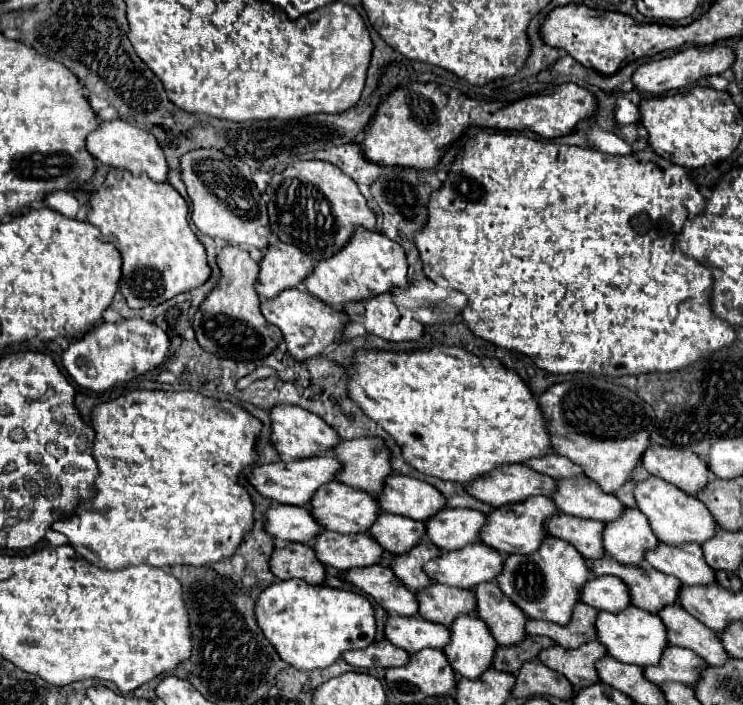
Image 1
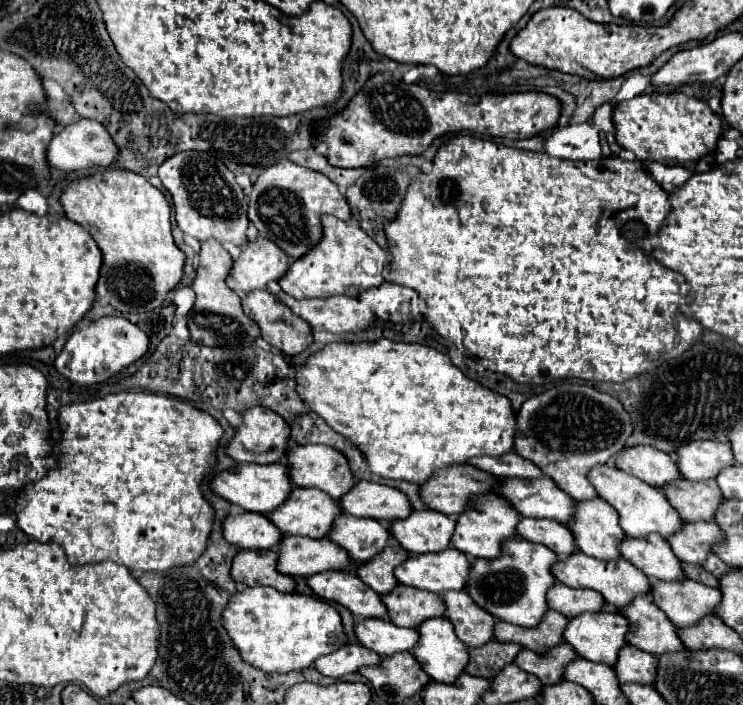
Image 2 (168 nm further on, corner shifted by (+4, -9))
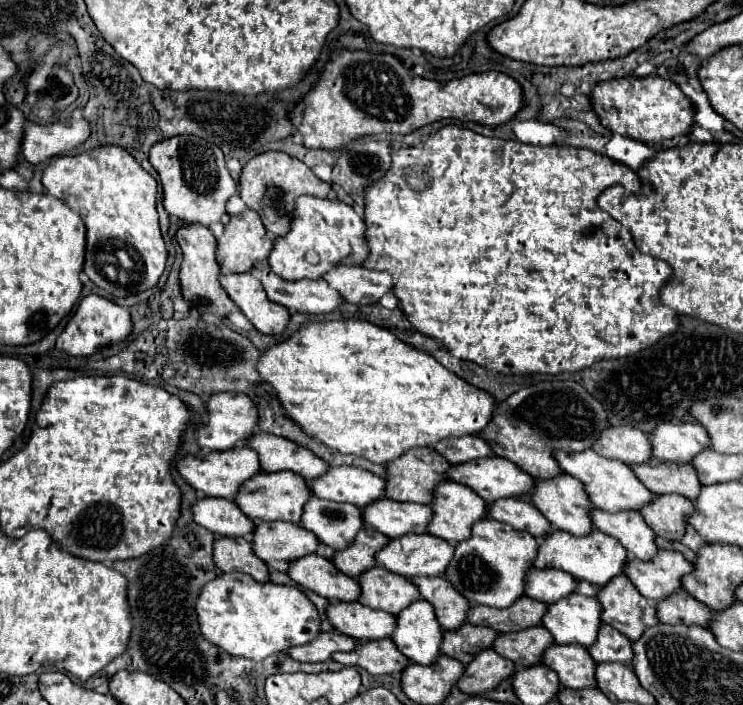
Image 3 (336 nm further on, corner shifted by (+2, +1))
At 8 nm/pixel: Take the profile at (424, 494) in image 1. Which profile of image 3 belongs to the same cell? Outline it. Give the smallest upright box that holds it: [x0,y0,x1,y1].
[311,466,385,508]

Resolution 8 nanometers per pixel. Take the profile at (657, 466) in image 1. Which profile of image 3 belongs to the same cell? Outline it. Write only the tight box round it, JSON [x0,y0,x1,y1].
[593,426,653,466]

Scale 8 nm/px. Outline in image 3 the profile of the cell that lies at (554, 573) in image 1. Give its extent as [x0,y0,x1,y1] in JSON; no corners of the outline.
[445,518,539,608]

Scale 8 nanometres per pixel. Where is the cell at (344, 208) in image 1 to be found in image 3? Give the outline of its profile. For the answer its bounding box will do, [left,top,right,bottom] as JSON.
[239,152,333,236]

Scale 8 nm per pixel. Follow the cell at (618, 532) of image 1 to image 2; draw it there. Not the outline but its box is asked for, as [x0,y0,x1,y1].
[567,498,625,560]

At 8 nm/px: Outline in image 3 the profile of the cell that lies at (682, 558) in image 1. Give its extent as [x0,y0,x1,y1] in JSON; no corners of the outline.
[593,512,659,562]

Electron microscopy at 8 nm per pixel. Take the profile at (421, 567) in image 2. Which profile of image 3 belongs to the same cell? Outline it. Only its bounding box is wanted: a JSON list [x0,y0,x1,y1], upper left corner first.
[377,534,453,578]

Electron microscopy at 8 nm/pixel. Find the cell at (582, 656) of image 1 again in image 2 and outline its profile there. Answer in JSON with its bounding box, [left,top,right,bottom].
[515,642,577,686]

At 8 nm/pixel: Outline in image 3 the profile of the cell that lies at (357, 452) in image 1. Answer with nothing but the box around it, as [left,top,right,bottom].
[249,430,331,482]

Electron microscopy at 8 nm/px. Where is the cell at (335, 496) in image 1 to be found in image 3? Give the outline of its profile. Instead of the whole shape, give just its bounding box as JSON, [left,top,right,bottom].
[235,472,313,524]

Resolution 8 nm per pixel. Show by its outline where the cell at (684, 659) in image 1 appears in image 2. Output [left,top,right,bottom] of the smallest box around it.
[613,646,657,684]

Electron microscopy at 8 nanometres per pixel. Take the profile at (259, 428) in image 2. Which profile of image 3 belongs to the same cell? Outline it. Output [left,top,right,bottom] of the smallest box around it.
[197,392,259,450]

